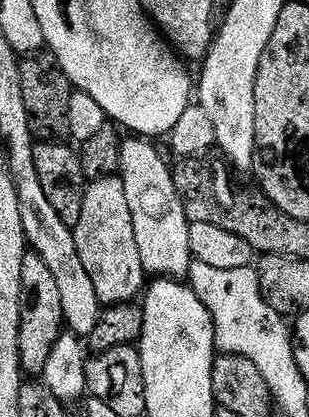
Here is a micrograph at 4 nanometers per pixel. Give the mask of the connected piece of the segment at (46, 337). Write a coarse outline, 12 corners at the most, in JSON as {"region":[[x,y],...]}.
{"region":[[45,258],[21,262],[19,364],[42,377],[64,328]]}

